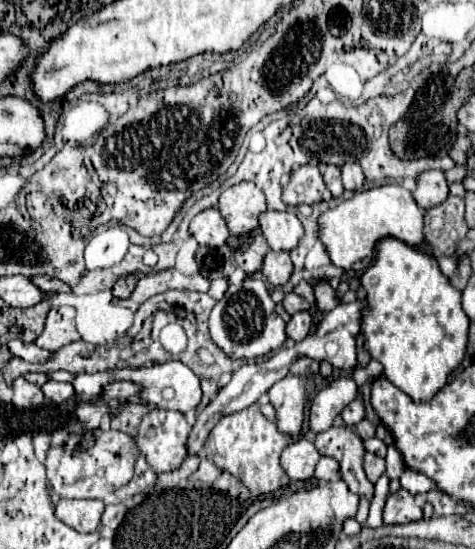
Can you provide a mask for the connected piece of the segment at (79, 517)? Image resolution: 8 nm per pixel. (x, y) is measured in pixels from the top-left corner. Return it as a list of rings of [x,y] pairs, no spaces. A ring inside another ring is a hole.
[[[60,500],[56,504],[56,518],[76,532],[96,532],[102,512],[102,500]]]

